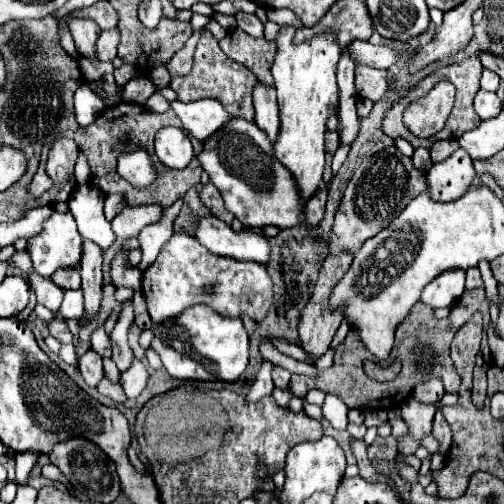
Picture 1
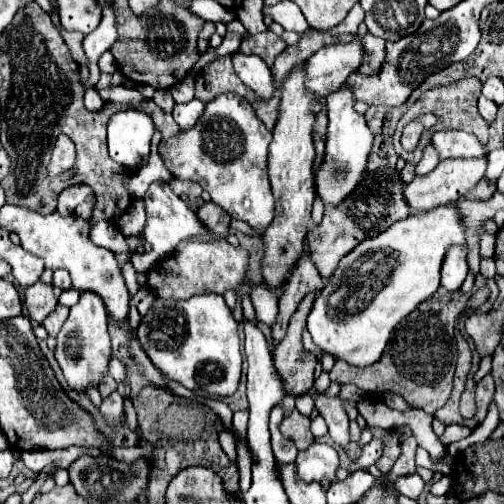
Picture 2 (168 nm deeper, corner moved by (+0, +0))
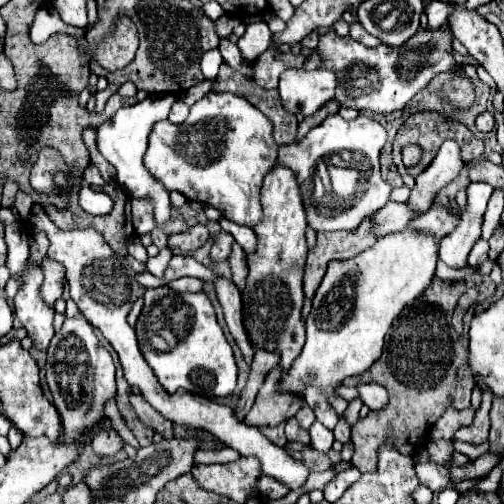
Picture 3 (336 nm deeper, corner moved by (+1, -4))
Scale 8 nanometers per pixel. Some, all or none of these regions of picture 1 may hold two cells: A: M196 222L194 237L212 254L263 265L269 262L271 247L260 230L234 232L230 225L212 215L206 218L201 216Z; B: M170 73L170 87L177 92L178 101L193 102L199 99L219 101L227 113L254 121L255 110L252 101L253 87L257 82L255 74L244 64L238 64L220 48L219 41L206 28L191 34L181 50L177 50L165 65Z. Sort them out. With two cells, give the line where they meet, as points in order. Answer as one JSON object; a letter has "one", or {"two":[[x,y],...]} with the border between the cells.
{"A":"one","B":{"two":[[201,30],[193,53],[192,68],[186,74],[176,75],[172,78]]}}

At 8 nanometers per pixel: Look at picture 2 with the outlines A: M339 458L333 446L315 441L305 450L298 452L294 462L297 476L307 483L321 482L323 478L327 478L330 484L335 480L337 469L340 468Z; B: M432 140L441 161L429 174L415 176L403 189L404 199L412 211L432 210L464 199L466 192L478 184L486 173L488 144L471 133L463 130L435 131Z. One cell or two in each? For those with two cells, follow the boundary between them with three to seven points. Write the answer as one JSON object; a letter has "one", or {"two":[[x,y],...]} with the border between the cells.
{"A":"one","B":{"two":[[485,157],[445,158],[441,161]]}}

